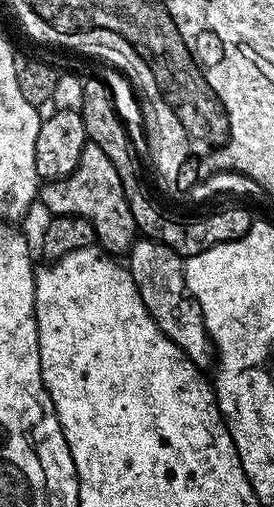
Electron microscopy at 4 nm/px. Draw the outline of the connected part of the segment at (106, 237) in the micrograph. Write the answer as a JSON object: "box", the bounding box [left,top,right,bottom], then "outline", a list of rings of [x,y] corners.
{"box":[38,144,138,255],"outline":[[[87,144],[82,151],[82,159],[78,159],[78,167],[70,171],[57,181],[45,181],[38,189],[39,204],[44,204],[49,209],[49,214],[61,217],[81,217],[86,219],[94,227],[99,248],[109,255],[124,255],[132,248],[132,244],[138,239],[137,218],[131,213],[131,202],[126,197],[124,184],[118,172],[114,171],[114,163],[110,163],[108,156],[102,151],[102,147]]]}

